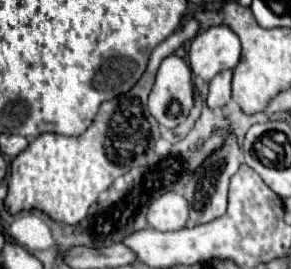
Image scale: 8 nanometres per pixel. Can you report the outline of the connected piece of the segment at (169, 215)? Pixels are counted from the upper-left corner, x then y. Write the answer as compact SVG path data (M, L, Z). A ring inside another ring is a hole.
M177 193L153 199L147 209L147 223L157 231L177 231L187 223L187 201Z

